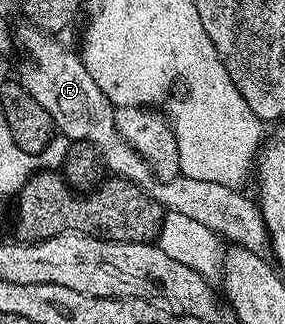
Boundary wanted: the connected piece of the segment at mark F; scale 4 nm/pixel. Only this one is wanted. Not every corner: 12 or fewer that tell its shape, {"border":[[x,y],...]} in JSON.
{"border":[[18,30],[19,84],[68,142],[166,212],[260,255],[269,238],[246,192],[182,175],[158,180],[117,131],[116,106],[82,56]]}

